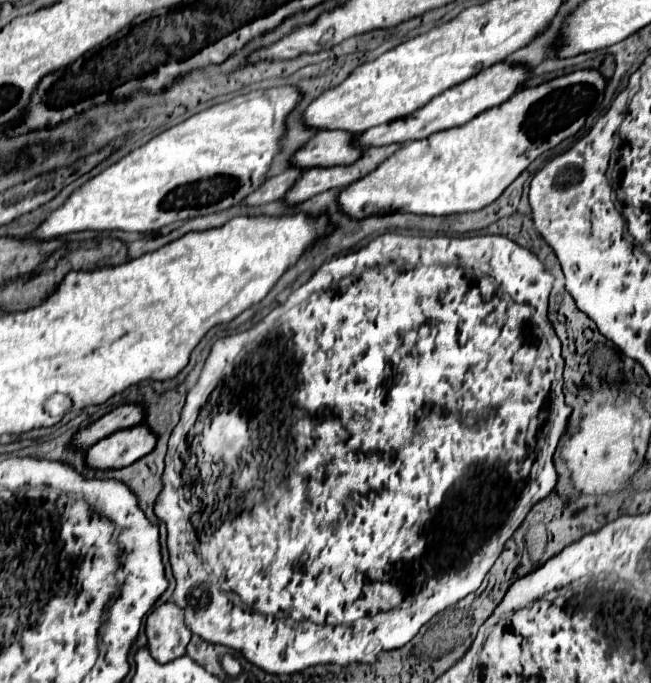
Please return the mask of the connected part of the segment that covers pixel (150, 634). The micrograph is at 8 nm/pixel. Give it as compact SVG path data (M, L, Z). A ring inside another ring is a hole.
M165 602L147 616L145 636L151 656L165 664L185 654L191 632L183 622L181 608L175 602Z

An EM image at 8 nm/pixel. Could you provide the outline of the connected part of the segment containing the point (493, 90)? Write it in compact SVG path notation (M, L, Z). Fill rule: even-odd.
M499 62L499 64L491 66L491 68L485 68L477 76L465 80L463 84L457 84L457 86L449 88L447 92L435 96L429 104L425 104L425 108L419 108L411 116L403 116L403 118L397 118L397 120L393 120L389 124L369 128L367 132L357 136L357 144L363 146L363 148L369 148L369 146L387 146L387 144L393 144L393 142L421 140L421 138L427 138L427 136L431 136L435 132L467 124L477 114L485 112L489 108L495 108L501 102L509 100L515 92L519 92L525 86L525 82L529 78L531 78L529 72L525 72L525 68L521 68L521 64L513 64L513 68L509 68L509 64Z

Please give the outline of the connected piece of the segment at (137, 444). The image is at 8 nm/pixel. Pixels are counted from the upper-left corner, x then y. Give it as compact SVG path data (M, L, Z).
M137 424L133 428L113 432L111 436L89 448L85 464L91 470L125 468L147 452L151 452L155 448L155 442L155 434L145 424Z

